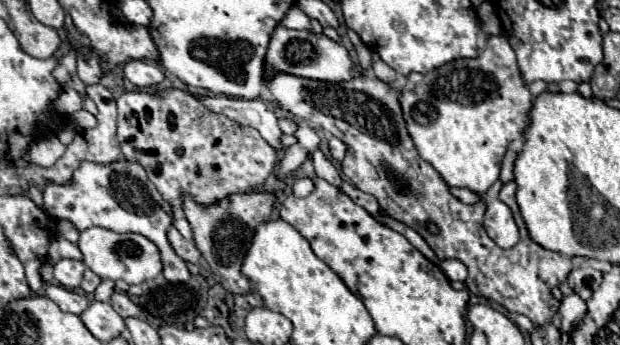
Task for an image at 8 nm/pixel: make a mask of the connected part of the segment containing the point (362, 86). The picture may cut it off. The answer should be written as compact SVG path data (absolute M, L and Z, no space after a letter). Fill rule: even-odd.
M277 74L267 84L267 88L283 110L299 120L321 124L325 130L341 138L347 144L347 154L341 166L349 182L359 190L375 196L381 202L379 206L383 214L389 214L391 218L417 230L441 260L459 258L469 268L467 288L473 294L491 298L513 314L527 316L537 328L553 322L559 312L559 300L551 296L551 286L555 286L559 278L567 278L573 262L559 252L541 248L529 238L529 232L523 226L523 216L515 202L515 182L509 182L501 188L499 200L505 202L515 216L519 242L513 248L503 250L485 232L485 202L479 200L473 206L459 202L449 192L449 186L439 176L439 172L435 172L435 168L423 162L417 154L417 148L405 128L399 102L401 92L397 88L373 74L359 74L353 80L339 84ZM427 222L437 226L437 234L427 230Z

